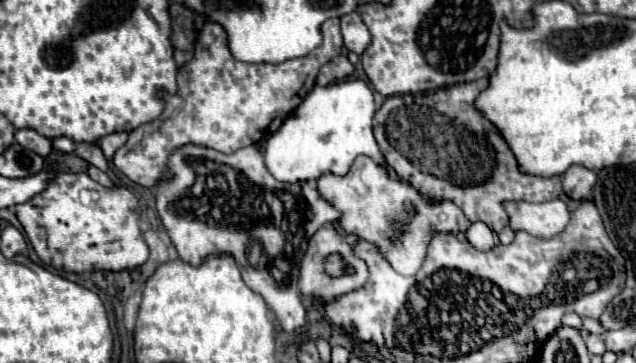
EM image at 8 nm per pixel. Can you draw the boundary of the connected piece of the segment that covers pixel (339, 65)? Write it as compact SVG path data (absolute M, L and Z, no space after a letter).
M337 56L337 58L333 58L331 62L327 62L327 64L319 70L317 84L319 84L319 86L333 84L333 82L337 82L337 80L347 78L351 72L353 72L353 64L351 64L345 56Z

